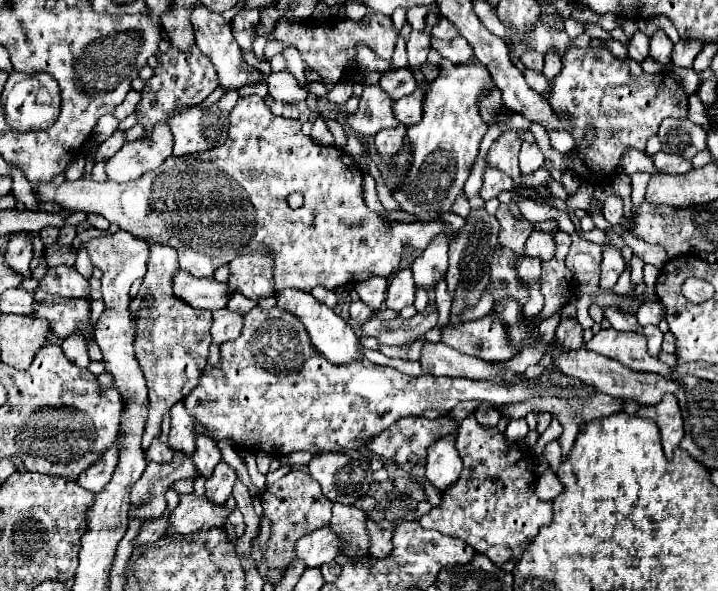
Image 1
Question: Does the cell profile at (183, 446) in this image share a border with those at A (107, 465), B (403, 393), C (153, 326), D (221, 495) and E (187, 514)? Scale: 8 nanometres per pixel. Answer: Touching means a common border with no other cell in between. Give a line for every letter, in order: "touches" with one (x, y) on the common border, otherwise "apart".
A: apart
B: touches (188, 412)
C: touches (174, 404)
D: apart
E: apart

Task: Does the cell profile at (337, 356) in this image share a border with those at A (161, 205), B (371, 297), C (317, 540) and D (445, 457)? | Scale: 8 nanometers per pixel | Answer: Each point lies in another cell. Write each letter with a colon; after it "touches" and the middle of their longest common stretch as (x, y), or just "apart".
A: touches (294, 288)
B: apart
C: apart
D: apart

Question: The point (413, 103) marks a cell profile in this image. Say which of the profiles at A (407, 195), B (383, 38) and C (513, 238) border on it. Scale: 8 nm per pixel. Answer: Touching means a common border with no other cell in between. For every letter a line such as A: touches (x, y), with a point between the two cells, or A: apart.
A: touches (421, 113)
B: apart
C: apart

